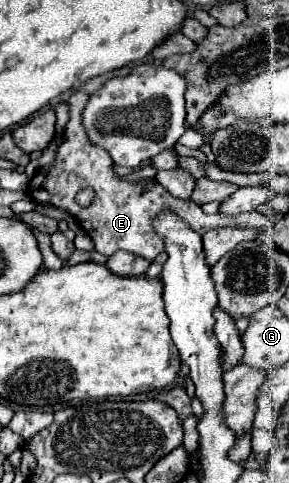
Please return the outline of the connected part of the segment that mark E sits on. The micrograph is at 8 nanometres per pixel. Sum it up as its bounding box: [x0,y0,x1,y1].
[29,91,273,261]

